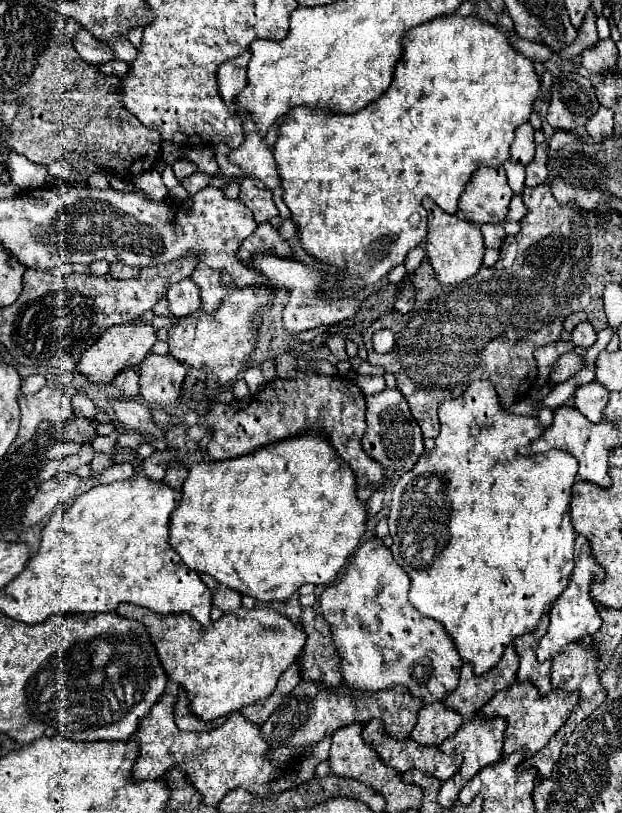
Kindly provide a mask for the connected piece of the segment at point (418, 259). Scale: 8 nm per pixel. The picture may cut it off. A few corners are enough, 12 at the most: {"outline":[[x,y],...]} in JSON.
{"outline":[[413,248],[405,258],[405,268],[411,272],[423,262],[425,250]]}

